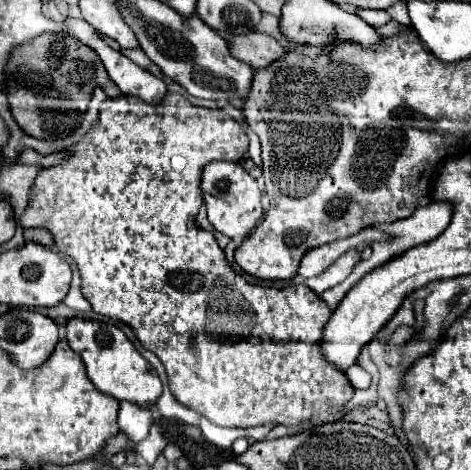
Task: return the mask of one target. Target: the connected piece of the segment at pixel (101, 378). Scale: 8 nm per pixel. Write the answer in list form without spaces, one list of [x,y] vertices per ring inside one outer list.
[[[70,318],[66,322],[66,340],[68,346],[84,360],[86,374],[100,392],[116,400],[128,400],[140,406],[154,404],[156,398],[162,394],[162,382],[156,376],[154,368],[138,354],[126,334],[112,322]]]

